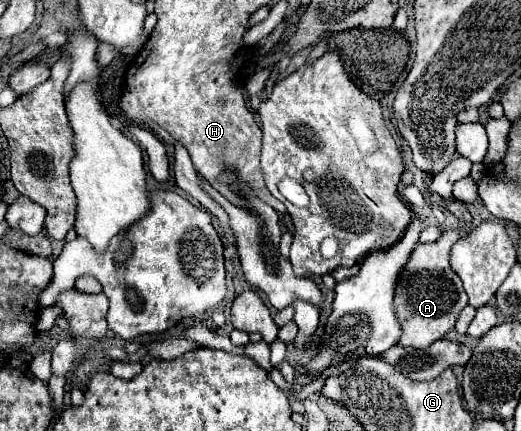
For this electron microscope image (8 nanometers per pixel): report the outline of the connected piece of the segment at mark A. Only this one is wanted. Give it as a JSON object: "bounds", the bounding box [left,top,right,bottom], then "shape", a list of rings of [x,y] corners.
{"bounds":[394,231,468,349],"shape":[[[444,231],[442,237],[434,243],[418,243],[404,265],[394,295],[394,311],[402,327],[402,335],[398,339],[400,347],[426,349],[434,341],[444,339],[448,331],[454,329],[454,323],[460,311],[468,305],[466,291],[462,289],[460,277],[450,269],[448,257],[452,245],[460,239],[458,231]]]}

